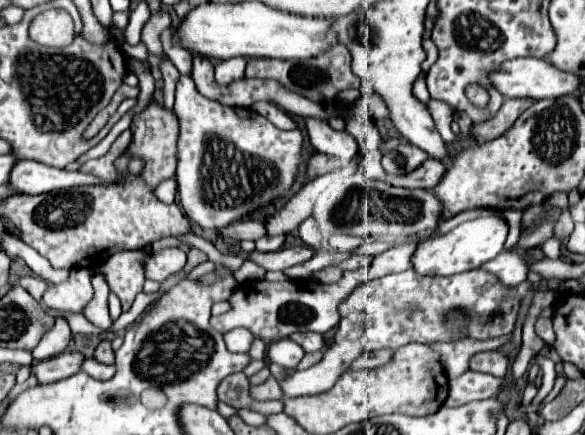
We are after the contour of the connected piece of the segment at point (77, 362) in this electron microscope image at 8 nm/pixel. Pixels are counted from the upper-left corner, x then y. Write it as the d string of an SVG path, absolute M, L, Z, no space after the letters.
M59 353L51 359L35 363L33 373L37 375L39 383L55 383L81 371L83 361L85 361L83 353Z

